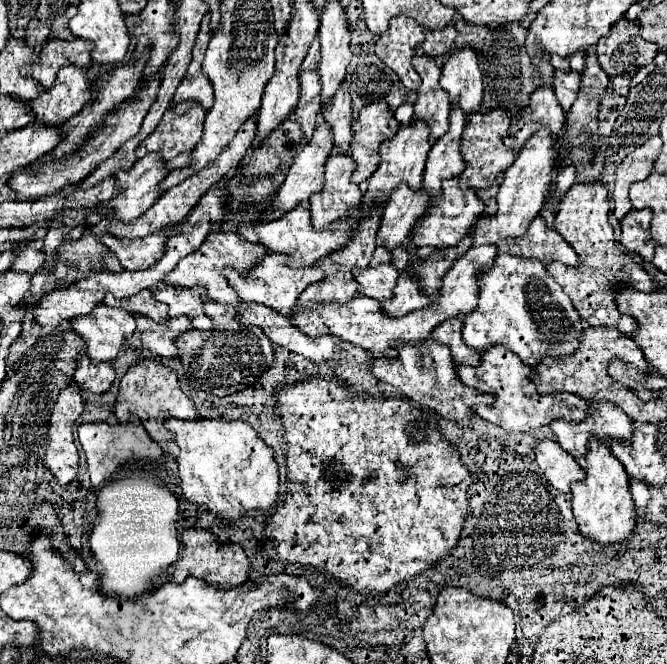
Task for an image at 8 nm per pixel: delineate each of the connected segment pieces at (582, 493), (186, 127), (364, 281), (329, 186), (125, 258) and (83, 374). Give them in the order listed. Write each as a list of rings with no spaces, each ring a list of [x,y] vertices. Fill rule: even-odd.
[[[591,434],[585,454],[585,478],[571,484],[573,514],[579,524],[579,532],[601,544],[621,542],[633,534],[635,528],[635,506],[629,492],[629,476],[625,468],[611,456],[605,442]]]
[[[171,104],[155,132],[137,146],[137,158],[143,158],[149,152],[157,152],[163,160],[171,160],[173,156],[195,148],[203,136],[203,122],[205,108],[201,104]]]
[[[381,264],[377,268],[353,270],[353,278],[359,284],[359,294],[383,302],[393,296],[399,272],[393,268],[393,264]]]
[[[345,154],[329,156],[325,164],[325,186],[309,198],[309,210],[315,228],[327,228],[331,222],[347,218],[353,208],[361,204],[361,190],[351,182],[355,160]]]
[[[177,226],[163,228],[139,240],[123,240],[109,232],[103,232],[99,234],[99,240],[119,258],[123,268],[127,268],[129,272],[135,272],[135,270],[151,268],[163,256],[165,244],[175,232],[177,232]]]
[[[83,354],[77,360],[77,370],[73,374],[73,380],[79,388],[91,390],[95,394],[103,394],[109,390],[111,382],[115,380],[115,370],[109,362],[99,362],[93,364],[91,360],[87,360],[87,356]]]

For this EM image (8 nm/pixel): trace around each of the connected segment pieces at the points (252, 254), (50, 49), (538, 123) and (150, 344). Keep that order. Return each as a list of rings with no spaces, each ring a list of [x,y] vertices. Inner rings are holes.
[[[213,230],[211,236],[207,236],[207,240],[201,244],[201,248],[197,252],[191,252],[191,256],[187,256],[183,262],[179,262],[175,266],[175,270],[163,278],[163,282],[169,286],[185,286],[185,288],[201,286],[201,288],[205,288],[205,300],[215,300],[232,305],[237,309],[241,300],[233,288],[227,284],[223,270],[229,266],[229,268],[243,272],[247,268],[253,268],[263,256],[267,256],[267,250],[261,244],[251,244],[251,242],[239,238],[237,232]]]
[[[47,40],[47,44],[43,46],[39,60],[35,64],[27,64],[25,70],[27,74],[31,74],[39,84],[43,84],[45,88],[51,88],[57,70],[65,64],[77,64],[83,70],[89,68],[91,64],[91,50],[93,44],[91,40]]]
[[[543,84],[531,94],[529,106],[521,110],[515,132],[505,140],[505,144],[513,146],[513,150],[519,150],[521,144],[527,142],[531,134],[537,132],[541,126],[551,128],[553,136],[559,136],[563,124],[565,124],[565,112],[553,92],[553,86]]]
[[[135,312],[133,316],[137,320],[135,336],[141,340],[143,348],[159,354],[161,358],[177,358],[177,348],[175,348],[173,338],[191,328],[191,322],[187,320],[187,316],[169,318],[167,324],[159,324],[139,312]]]

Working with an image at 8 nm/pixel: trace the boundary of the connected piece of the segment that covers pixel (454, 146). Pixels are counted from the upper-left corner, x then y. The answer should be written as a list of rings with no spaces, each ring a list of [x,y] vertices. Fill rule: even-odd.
[[[453,106],[449,120],[449,132],[433,144],[427,156],[423,190],[427,190],[433,196],[441,192],[441,182],[445,178],[455,178],[465,168],[465,158],[461,154],[461,132],[465,128],[467,116],[459,110],[459,106]]]

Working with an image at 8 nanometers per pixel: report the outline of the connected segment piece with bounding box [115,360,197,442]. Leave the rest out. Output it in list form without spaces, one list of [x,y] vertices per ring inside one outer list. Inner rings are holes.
[[[141,360],[141,362],[129,366],[125,376],[121,378],[119,396],[117,396],[117,402],[115,402],[115,416],[117,416],[119,422],[127,422],[131,414],[135,414],[141,420],[147,434],[155,442],[167,442],[167,440],[175,438],[163,426],[163,420],[167,416],[175,416],[175,418],[183,418],[183,420],[195,420],[197,418],[195,404],[179,388],[177,374],[171,368],[167,368],[163,364],[157,364],[153,360]]]

